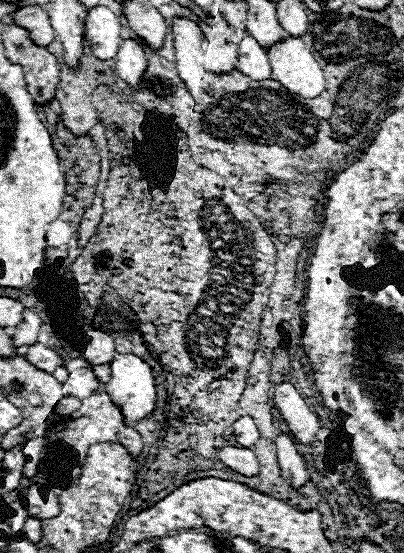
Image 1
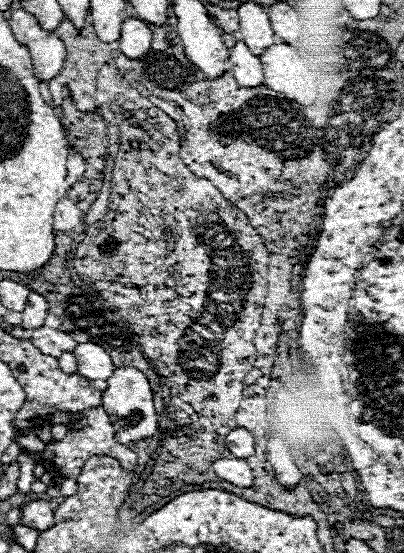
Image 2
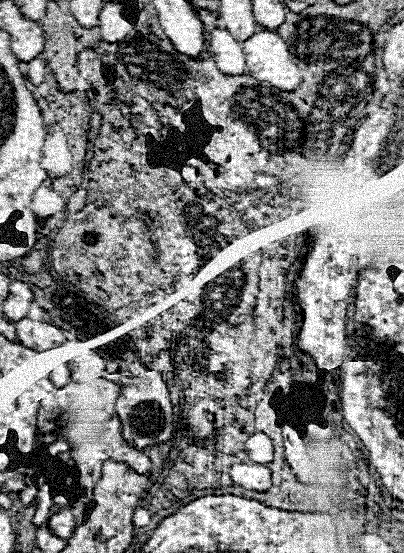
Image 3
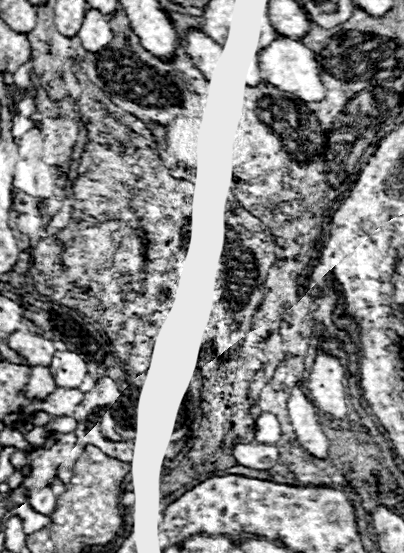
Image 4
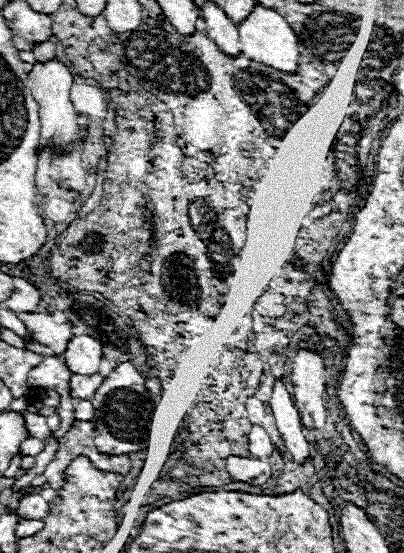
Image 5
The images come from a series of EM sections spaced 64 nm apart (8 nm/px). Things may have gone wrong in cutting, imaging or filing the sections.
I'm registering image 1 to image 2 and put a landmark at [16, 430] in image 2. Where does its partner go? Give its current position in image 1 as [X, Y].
[10, 444]

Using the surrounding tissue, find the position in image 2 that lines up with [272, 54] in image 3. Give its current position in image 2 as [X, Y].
[289, 59]

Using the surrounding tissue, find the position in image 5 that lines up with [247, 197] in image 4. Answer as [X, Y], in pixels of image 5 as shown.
[218, 175]

